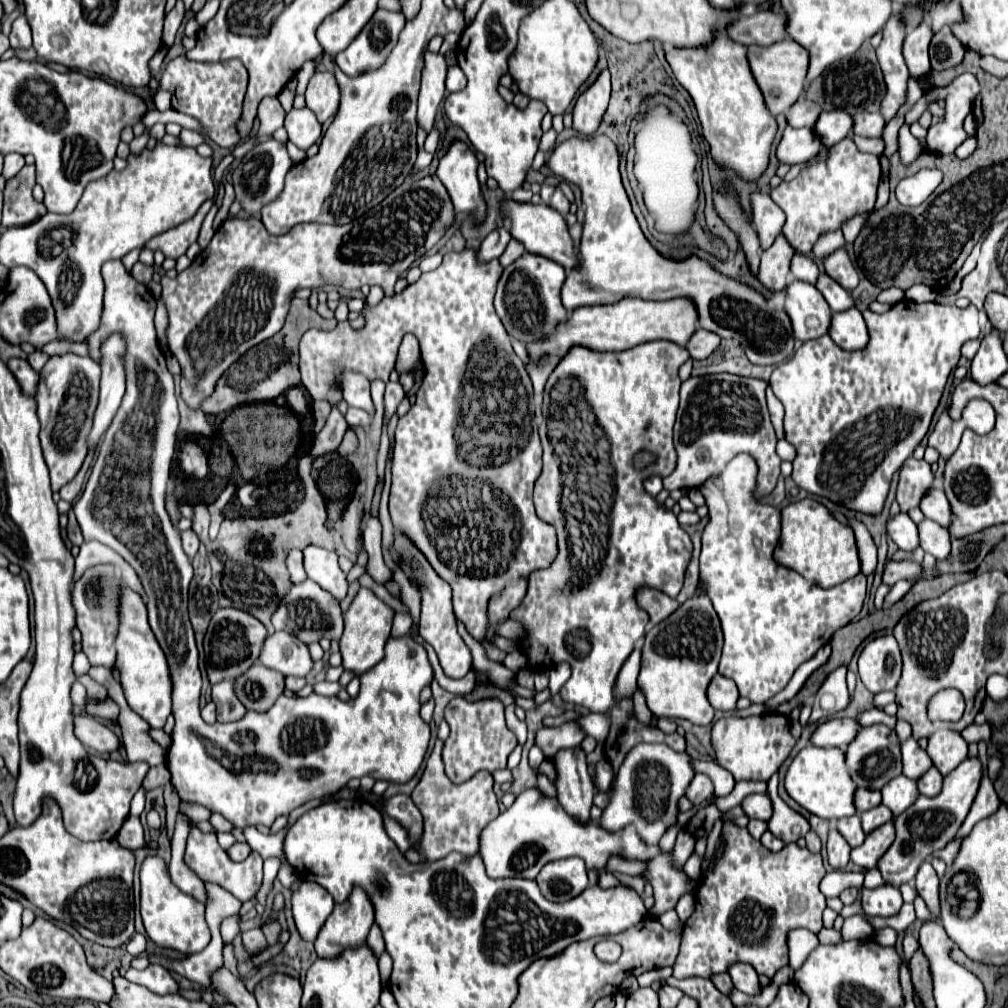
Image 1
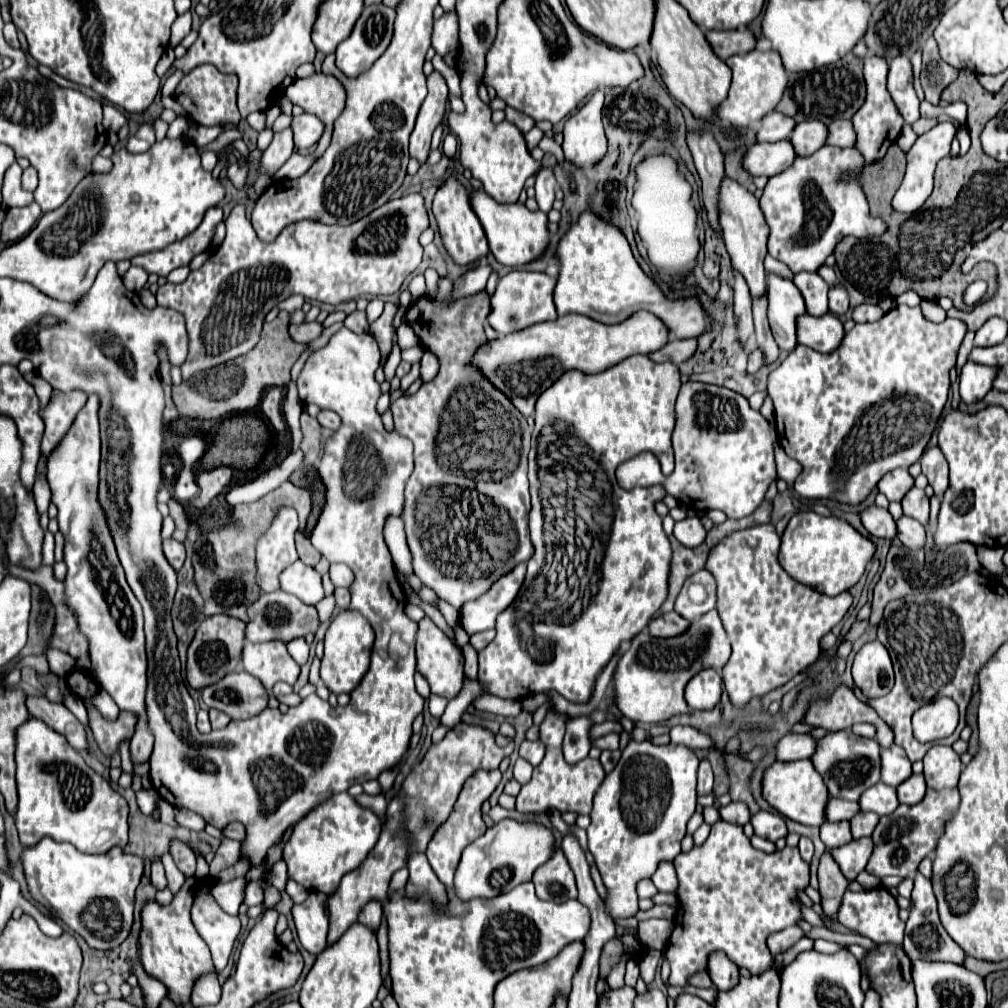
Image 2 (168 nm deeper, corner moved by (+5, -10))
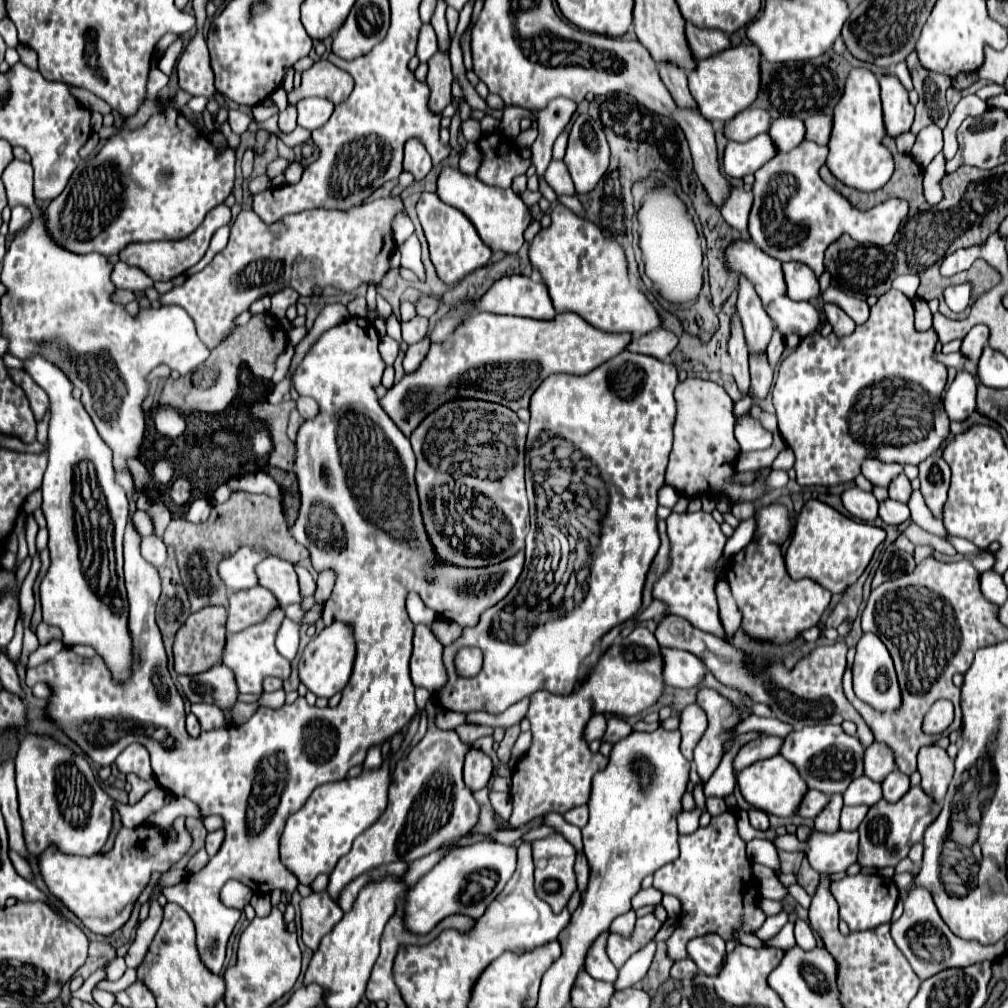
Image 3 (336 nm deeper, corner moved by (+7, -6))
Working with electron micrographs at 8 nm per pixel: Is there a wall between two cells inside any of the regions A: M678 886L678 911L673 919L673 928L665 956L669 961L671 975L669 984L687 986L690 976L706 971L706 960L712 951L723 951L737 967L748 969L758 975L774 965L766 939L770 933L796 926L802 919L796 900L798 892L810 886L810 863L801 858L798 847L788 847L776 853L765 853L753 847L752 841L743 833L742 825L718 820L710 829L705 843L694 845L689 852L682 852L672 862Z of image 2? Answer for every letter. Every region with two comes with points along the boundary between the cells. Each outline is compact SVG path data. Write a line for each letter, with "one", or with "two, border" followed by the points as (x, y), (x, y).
A: one

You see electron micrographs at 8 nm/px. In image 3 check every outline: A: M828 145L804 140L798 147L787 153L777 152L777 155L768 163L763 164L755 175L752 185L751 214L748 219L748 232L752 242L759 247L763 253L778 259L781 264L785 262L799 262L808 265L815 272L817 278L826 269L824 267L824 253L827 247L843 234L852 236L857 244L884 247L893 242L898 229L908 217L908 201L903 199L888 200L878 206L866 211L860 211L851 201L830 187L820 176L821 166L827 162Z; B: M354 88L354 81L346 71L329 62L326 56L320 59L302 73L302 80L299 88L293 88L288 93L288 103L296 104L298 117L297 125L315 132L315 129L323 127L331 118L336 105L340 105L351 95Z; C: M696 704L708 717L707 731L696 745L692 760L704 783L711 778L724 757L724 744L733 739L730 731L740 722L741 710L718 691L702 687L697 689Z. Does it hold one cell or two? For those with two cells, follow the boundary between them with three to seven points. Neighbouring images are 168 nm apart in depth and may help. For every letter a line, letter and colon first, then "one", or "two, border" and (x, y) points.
A: one
B: two, border (296, 104), (303, 97), (319, 96), (326, 98), (335, 105)
C: one

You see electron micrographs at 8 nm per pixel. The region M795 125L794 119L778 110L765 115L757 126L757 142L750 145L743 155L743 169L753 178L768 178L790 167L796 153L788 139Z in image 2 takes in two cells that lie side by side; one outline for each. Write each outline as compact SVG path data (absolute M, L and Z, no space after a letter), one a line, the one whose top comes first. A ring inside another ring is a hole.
M774 110L761 119L756 130L756 140L757 142L788 140L795 125L796 121L794 119L778 112L778 110Z
M788 140L756 142L746 149L742 167L753 178L757 176L768 178L785 171L795 158L793 145Z

